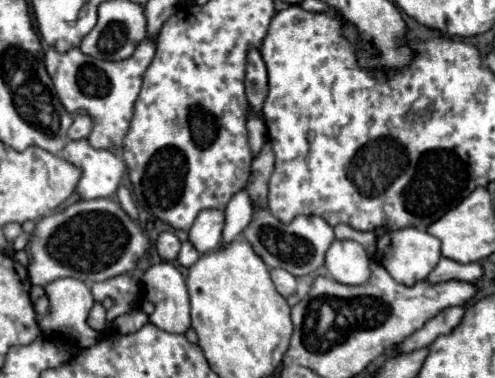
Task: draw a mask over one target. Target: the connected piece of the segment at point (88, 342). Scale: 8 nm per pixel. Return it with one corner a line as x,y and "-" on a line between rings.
58,278
58,280
54,280
54,282
50,282
46,286
46,294
50,298
50,314
44,316
42,322
40,322
40,328
42,328
42,332
46,336
64,334
70,340
78,342
80,348
90,348
92,344
98,344
100,334
86,324
88,312
94,306
94,298
90,294
90,288
82,280
76,280
76,278

